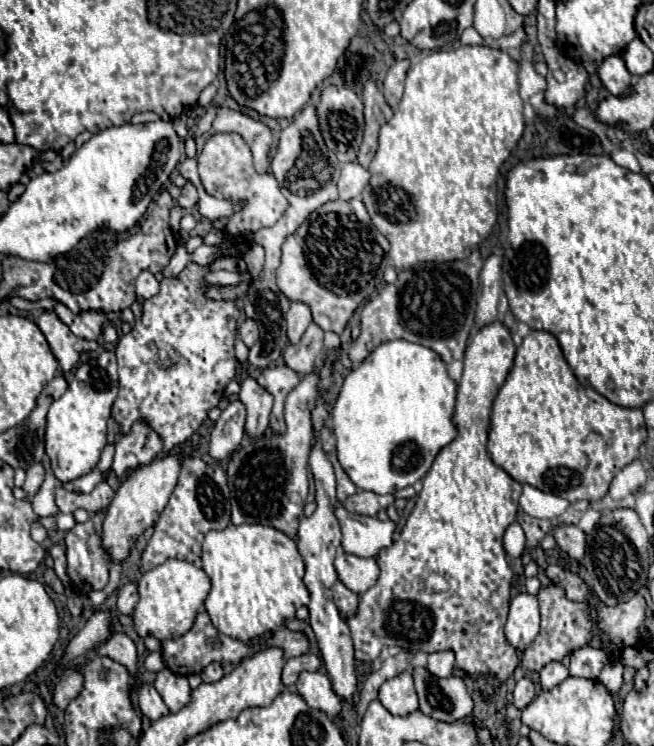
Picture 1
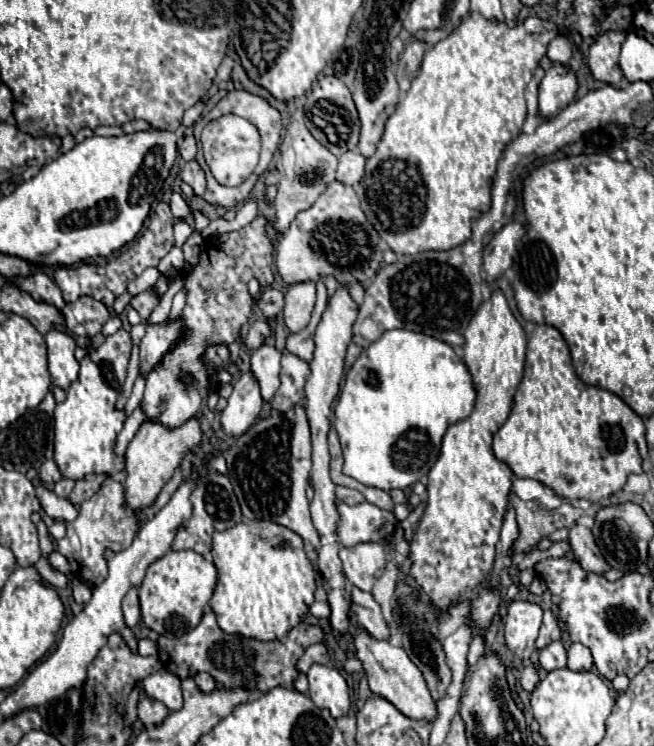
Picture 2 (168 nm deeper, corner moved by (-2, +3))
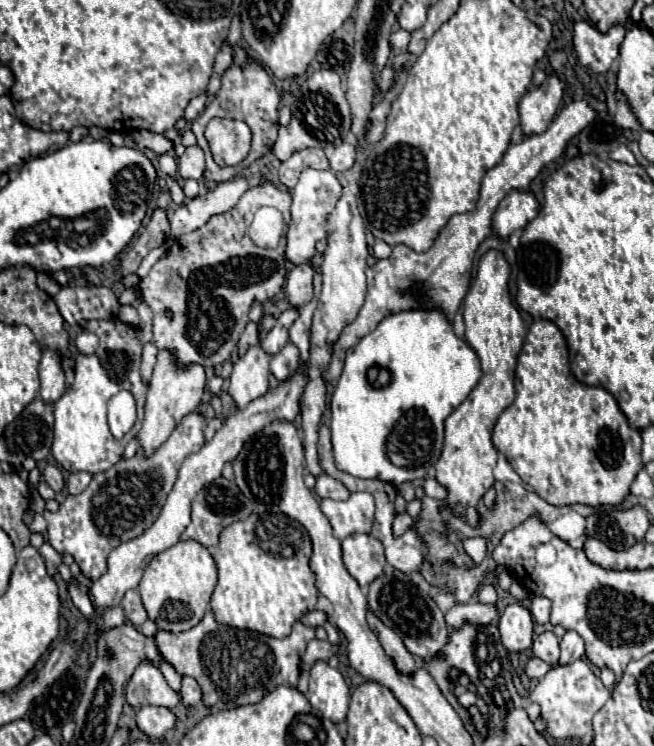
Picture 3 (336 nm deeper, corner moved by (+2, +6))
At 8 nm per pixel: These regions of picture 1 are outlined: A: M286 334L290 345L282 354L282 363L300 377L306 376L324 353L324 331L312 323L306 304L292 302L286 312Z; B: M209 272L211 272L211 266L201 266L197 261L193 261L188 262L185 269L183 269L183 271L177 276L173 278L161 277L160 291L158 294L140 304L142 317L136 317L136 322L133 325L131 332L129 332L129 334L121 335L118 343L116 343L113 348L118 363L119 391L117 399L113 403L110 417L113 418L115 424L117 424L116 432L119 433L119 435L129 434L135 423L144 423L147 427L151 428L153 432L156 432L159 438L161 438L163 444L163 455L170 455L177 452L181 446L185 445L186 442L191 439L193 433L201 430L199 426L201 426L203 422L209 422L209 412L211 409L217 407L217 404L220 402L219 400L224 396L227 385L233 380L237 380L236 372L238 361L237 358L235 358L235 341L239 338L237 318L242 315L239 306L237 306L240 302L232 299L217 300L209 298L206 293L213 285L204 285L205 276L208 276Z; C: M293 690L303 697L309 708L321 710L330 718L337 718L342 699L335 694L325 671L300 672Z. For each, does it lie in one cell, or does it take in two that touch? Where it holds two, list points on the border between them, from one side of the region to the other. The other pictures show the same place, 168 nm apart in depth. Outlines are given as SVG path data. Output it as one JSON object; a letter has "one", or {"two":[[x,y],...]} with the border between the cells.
{"A":{"two":[[311,322],[304,330],[300,339],[290,345]]},"B":"one","C":"one"}

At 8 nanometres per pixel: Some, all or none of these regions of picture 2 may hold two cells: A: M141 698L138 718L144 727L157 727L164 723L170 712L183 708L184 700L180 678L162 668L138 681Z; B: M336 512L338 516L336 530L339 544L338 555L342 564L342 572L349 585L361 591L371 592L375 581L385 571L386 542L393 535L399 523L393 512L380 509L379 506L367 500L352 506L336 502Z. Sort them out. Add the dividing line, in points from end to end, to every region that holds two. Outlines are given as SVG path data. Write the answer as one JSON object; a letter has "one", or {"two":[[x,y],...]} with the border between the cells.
{"A":{"two":[[141,695],[160,700],[170,711]]},"B":{"two":[[385,542],[367,540],[359,541],[351,546],[339,547]]}}

